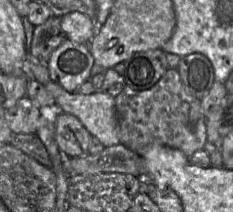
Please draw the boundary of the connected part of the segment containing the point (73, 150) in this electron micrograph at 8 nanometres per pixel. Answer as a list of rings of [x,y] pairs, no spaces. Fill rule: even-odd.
[[[58,112],[55,118],[55,139],[60,152],[67,157],[89,155],[91,134],[75,116]]]

